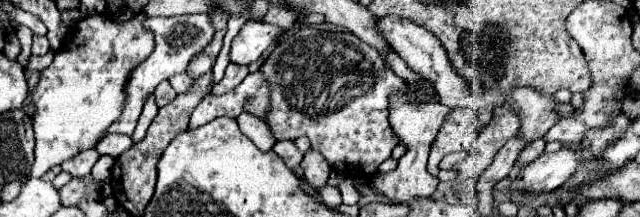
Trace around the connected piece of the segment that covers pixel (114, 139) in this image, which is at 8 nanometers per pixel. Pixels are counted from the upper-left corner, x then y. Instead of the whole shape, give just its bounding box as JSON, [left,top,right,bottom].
[97,134,131,158]

